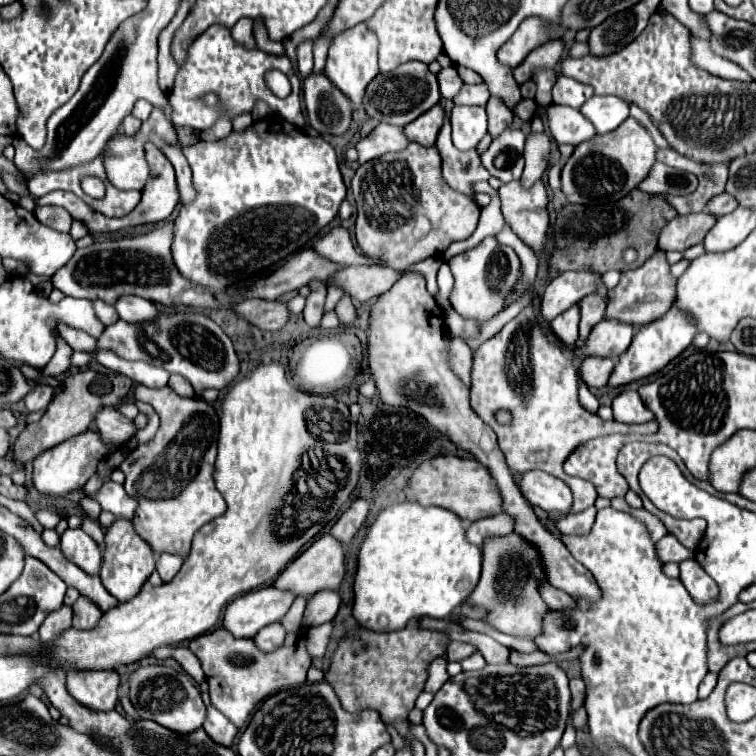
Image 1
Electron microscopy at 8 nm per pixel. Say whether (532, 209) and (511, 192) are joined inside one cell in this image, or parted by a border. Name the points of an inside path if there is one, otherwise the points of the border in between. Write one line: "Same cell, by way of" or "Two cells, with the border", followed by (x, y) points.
Same cell, by way of (523, 199)

